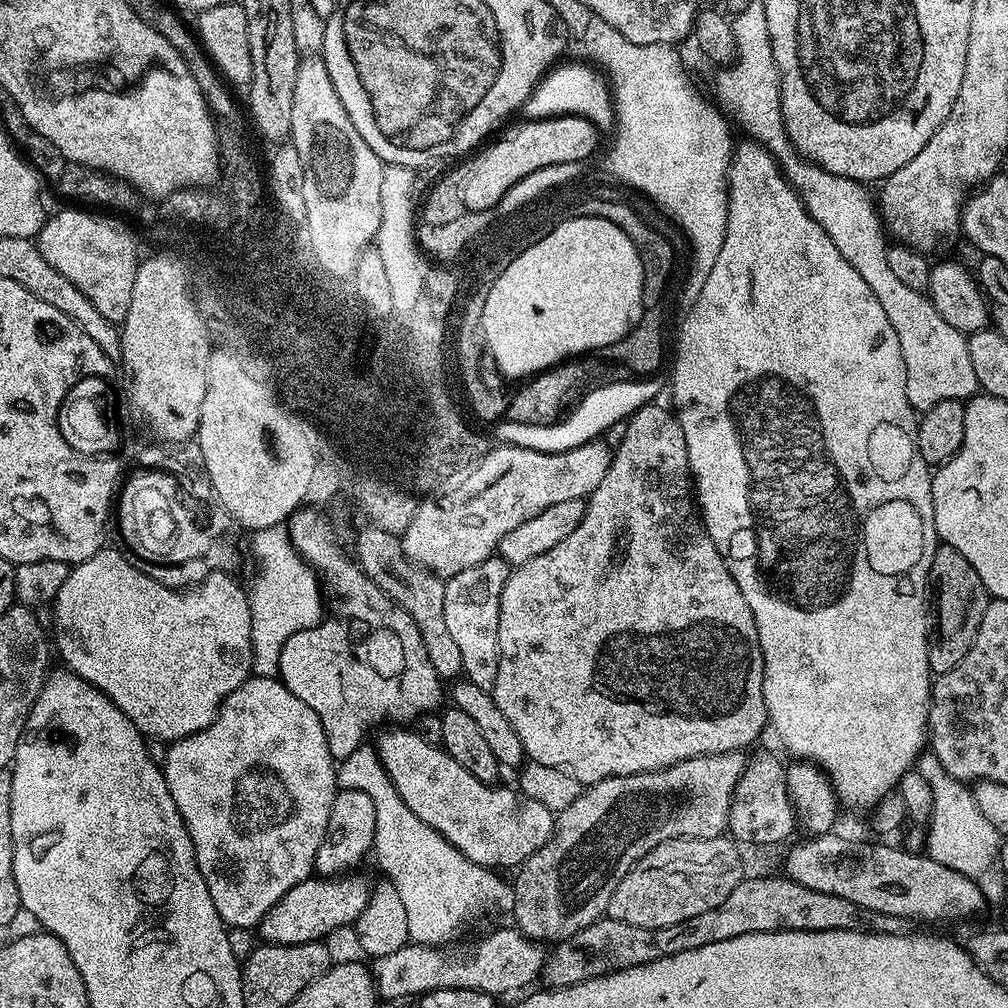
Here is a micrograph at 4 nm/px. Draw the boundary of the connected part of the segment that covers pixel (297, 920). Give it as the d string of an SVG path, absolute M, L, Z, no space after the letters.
M345 874L335 878L309 878L298 882L266 914L260 919L258 936L265 944L281 944L294 946L315 940L323 941L324 936L336 932L339 928L355 925L357 918L366 910L368 899L373 890L371 883L367 884L357 874Z

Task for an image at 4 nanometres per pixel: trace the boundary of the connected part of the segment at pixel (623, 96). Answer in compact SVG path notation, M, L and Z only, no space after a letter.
M594 15L587 17L580 32L580 44L589 61L603 71L616 101L616 127L612 148L608 152L611 165L619 176L632 180L641 194L651 200L672 224L686 237L692 247L692 269L684 284L685 301L698 298L706 282L706 274L714 266L722 251L728 225L728 165L732 162L734 139L728 134L723 113L715 112L698 93L692 89L684 64L677 49L670 44L635 44L630 38L622 38L610 22Z

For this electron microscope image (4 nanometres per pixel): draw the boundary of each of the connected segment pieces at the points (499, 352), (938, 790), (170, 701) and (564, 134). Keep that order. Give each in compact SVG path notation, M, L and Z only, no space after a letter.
M566 220L550 230L540 241L534 241L525 252L518 254L507 266L504 276L496 283L496 288L490 290L488 299L488 313L482 314L484 333L488 335L490 350L494 350L496 357L502 360L499 369L501 373L519 378L528 378L537 372L543 372L545 368L551 368L569 358L576 358L581 354L591 353L611 343L616 343L632 331L643 316L646 305L644 303L644 271L640 261L640 252L632 252L632 244L612 228L612 224L604 224L604 220Z
M921 755L914 768L917 773L920 771L921 778L932 791L932 817L928 820L926 855L934 862L942 862L942 866L950 866L950 870L958 870L958 874L980 878L991 864L993 867L997 863L1002 843L1000 832L994 830L994 826L986 822L982 810L978 810L969 785L948 776L936 756Z
M101 547L100 551L69 571L66 582L62 582L62 590L58 590L51 605L50 611L56 619L54 648L55 651L56 648L60 651L60 656L64 659L63 667L102 694L106 694L106 698L110 698L110 702L114 702L114 706L118 706L118 710L122 710L122 714L126 714L126 718L130 718L130 722L134 722L136 729L143 732L145 737L171 742L186 738L190 734L198 734L198 730L206 730L206 726L210 726L210 722L214 722L214 718L220 713L220 705L224 703L224 699L234 690L238 690L238 686L242 686L242 682L247 680L252 672L252 627L247 591L243 587L240 589L239 582L232 577L235 575L224 570L215 570L216 572L210 573L201 584L182 592L179 587L170 588L167 584L161 584L153 577L147 576L140 566L136 567L127 561L123 551L115 552L108 547Z
M552 116L549 120L524 120L519 123L513 128L505 127L501 140L493 139L484 146L489 148L481 147L475 153L478 166L465 187L465 200L474 207L474 212L494 207L512 186L539 168L578 162L597 151L598 133L593 124L586 122L586 118Z

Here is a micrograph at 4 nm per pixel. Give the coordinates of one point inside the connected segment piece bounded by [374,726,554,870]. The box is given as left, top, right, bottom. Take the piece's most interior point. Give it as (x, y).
(495, 827)

